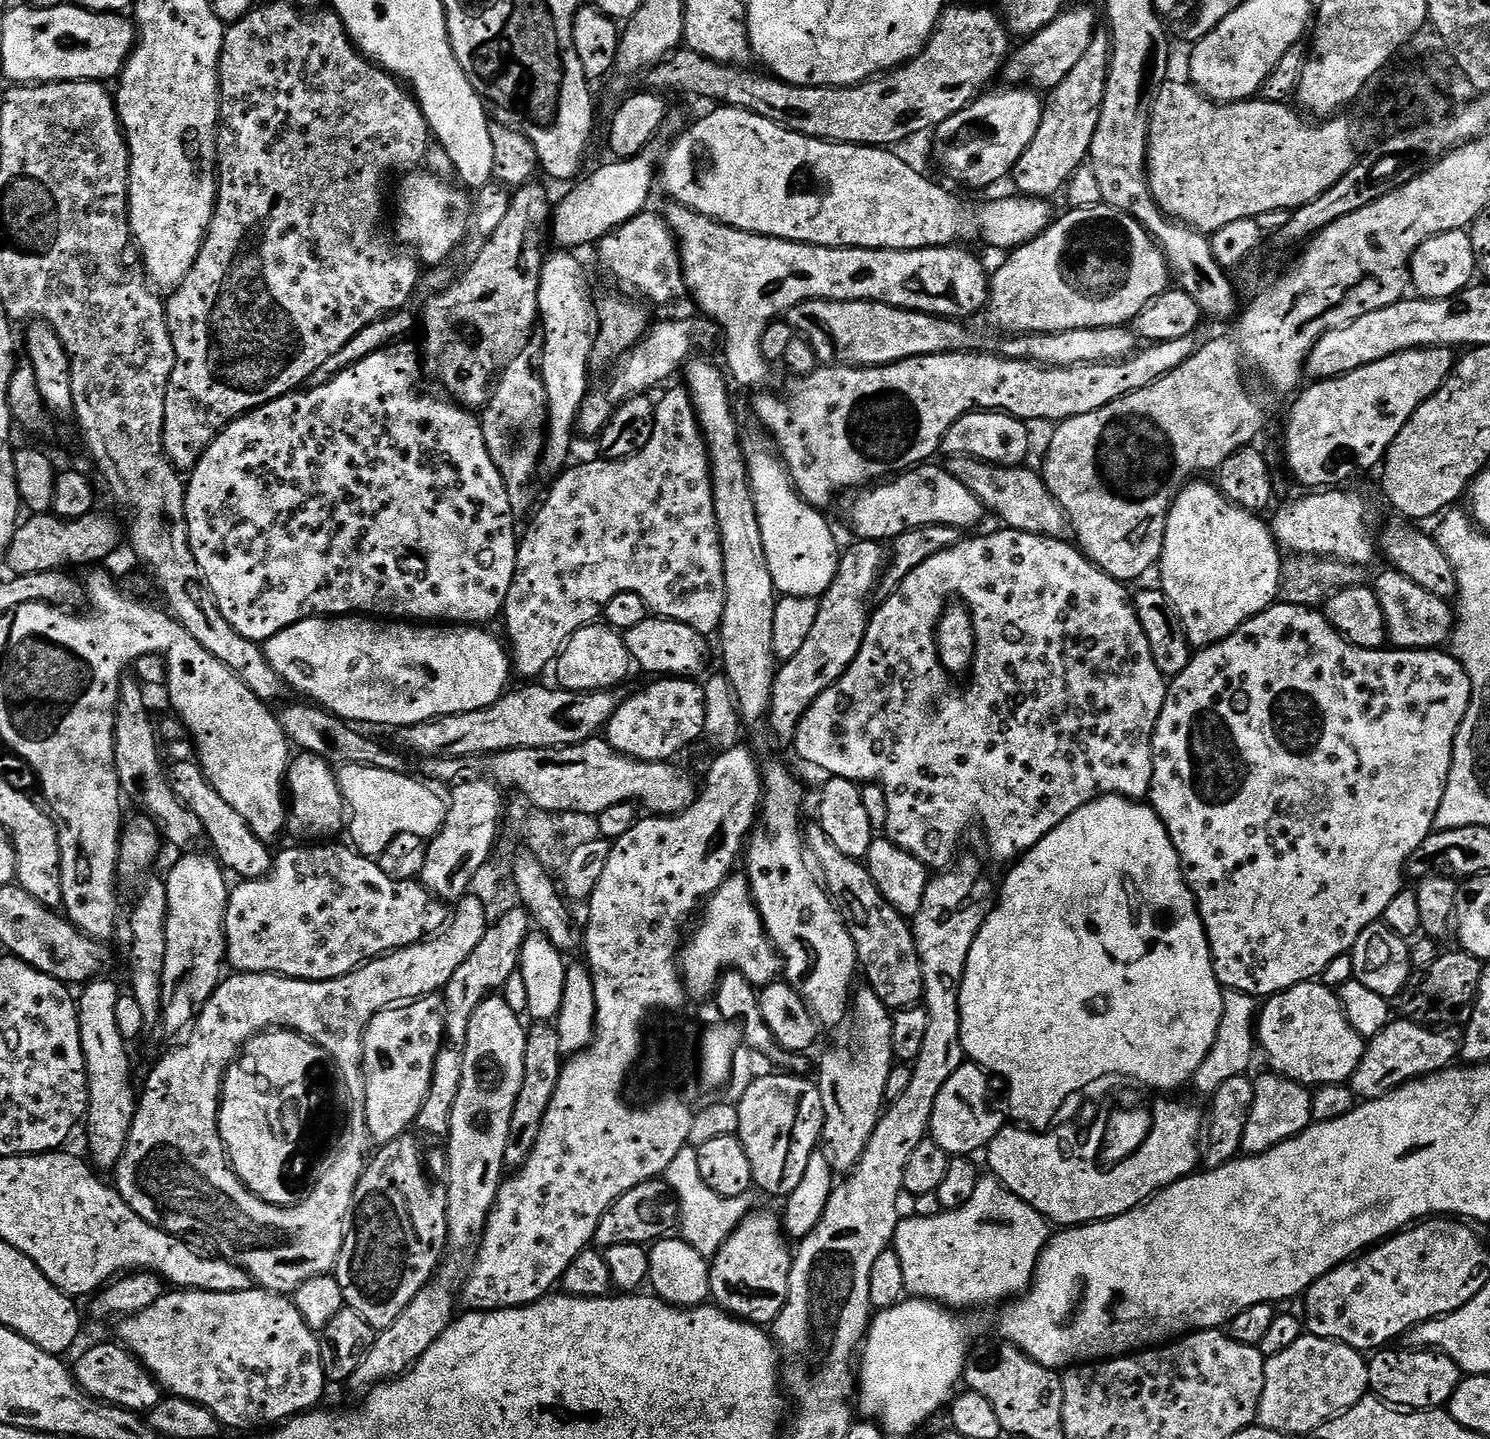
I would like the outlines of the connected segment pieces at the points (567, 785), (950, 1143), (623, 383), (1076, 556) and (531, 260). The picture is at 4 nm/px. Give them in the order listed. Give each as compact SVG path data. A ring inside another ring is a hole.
M593 738L582 742L581 744L571 744L565 748L519 748L518 750L510 750L509 752L497 752L487 757L486 763L488 763L487 775L491 777L493 781L501 789L507 790L507 788L517 788L522 795L523 799L527 801L532 808L541 808L544 811L556 812L556 813L577 813L581 812L584 815L590 815L597 817L600 812L606 810L607 807L614 806L618 803L631 804L635 802L641 809L645 808L645 813L655 814L657 816L679 816L680 813L685 812L687 808L692 805L693 800L698 795L698 784L691 780L686 773L680 768L675 768L675 763L672 762L653 762L650 760L636 760L632 756L624 756L618 750L614 750L608 744L607 739Z
M966 1062L954 1074L950 1082L938 1090L938 1102L934 1102L934 1114L930 1125L931 1139L948 1152L949 1157L971 1157L972 1152L987 1149L988 1143L1006 1126L1003 1111L995 1112L988 1105L988 1080L990 1076L980 1065Z
M707 319L700 320L664 320L661 324L653 323L648 329L647 336L637 342L629 352L621 356L611 369L612 381L608 384L604 396L589 395L580 408L578 417L578 428L582 433L599 437L604 427L608 424L608 419L612 417L614 406L619 406L631 396L643 396L651 393L655 384L660 384L663 380L668 380L672 375L679 373L687 365L692 352L699 344L708 344L712 339L717 339L718 328L715 323Z
M1003 530L1004 532L992 532L989 536L976 536L973 540L968 538L961 539L959 544L950 546L950 550L942 550L938 554L934 554L934 558L926 558L926 562L922 562L922 566L918 566L912 573L906 577L898 586L898 590L893 596L889 596L887 600L879 605L880 609L871 613L868 621L868 632L864 636L862 646L858 650L858 654L854 658L852 665L846 670L846 674L842 674L842 678L837 684L832 684L824 691L820 697L812 703L810 710L806 710L806 714L802 718L802 722L796 731L796 739L794 741L794 749L808 764L813 764L816 768L828 772L829 777L841 776L847 780L863 782L865 785L879 784L886 794L886 806L888 807L888 821L883 831L889 840L901 847L902 850L908 851L916 859L920 859L929 869L944 870L949 867L957 859L958 851L956 847L960 844L960 839L964 836L964 831L971 824L981 824L984 832L988 835L988 852L1003 866L1011 865L1020 859L1024 853L1029 852L1035 844L1042 842L1042 838L1046 838L1046 834L1050 834L1050 830L1054 830L1058 826L1062 826L1062 822L1066 822L1066 818L1070 818L1070 814L1074 814L1074 810L1078 810L1082 806L1086 806L1092 800L1097 800L1099 796L1126 796L1130 800L1137 802L1143 801L1145 797L1152 791L1152 775L1154 774L1154 762L1152 761L1152 735L1156 729L1158 718L1162 714L1162 706L1164 699L1168 693L1168 684L1166 678L1158 670L1158 666L1154 662L1154 654L1150 654L1150 642L1146 642L1146 634L1142 630L1142 622L1138 622L1138 614L1134 607L1133 597L1128 596L1128 592L1123 583L1114 578L1110 578L1110 574L1103 572L1097 564L1092 564L1086 559L1083 552L1075 543L1069 542L1067 539L1057 538L1054 536L1039 536L1038 534L1030 534L1029 532L1013 532L1011 530ZM953 598L959 598L963 603L967 604L969 612L972 614L972 625L976 631L976 656L972 660L970 669L970 677L972 676L972 684L968 684L964 689L960 689L958 685L952 684L953 677L946 671L944 665L940 662L940 654L936 647L936 628L940 625L940 619L944 613L944 609L948 607Z
M535 180L515 189L502 226L494 230L468 269L461 276L459 273L449 288L431 293L424 304L423 355L426 360L428 355L433 370L448 387L447 395L469 410L483 409L492 397L498 369L529 344L532 331L538 328L538 288L546 259L545 253L540 253L540 243L554 211L541 182Z

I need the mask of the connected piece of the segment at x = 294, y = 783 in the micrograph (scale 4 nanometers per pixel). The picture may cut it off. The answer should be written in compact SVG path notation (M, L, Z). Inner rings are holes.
M299 753L289 765L288 790L290 793L289 834L302 842L324 842L344 832L348 820L347 804L341 794L339 777L333 765L318 755Z

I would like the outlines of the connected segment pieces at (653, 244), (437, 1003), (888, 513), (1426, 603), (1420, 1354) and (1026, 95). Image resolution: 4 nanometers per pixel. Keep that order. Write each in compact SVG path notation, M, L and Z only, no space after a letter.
M652 211L640 212L630 218L630 222L601 238L598 242L600 268L620 287L617 289L621 293L635 294L656 304L668 304L685 295L684 263L680 261L680 245L676 243L676 236L667 219L661 213L659 216Z
M437 994L383 1008L370 1022L364 1035L366 1124L377 1145L398 1139L415 1125L432 1085L434 1062L444 1045L446 1018L444 997Z
M928 462L909 471L899 473L887 482L868 486L859 493L852 504L852 528L861 540L895 541L897 536L909 532L911 528L921 528L931 524L945 524L961 530L972 528L986 516L984 503L962 482L958 482L947 467L935 468Z
M1387 570L1374 583L1374 591L1378 598L1378 606L1382 606L1382 618L1386 618L1388 644L1396 650L1436 650L1447 645L1452 638L1454 627L1454 608L1451 603L1434 594L1430 590L1422 590L1418 582L1410 582L1406 574L1395 570Z
M1380 1350L1368 1360L1368 1387L1371 1395L1400 1410L1440 1410L1460 1385L1460 1367L1435 1350Z
M1004 86L1001 92L985 91L976 97L968 107L958 114L946 118L934 130L936 141L932 148L936 151L936 160L960 184L969 184L972 188L988 188L999 180L1007 181L1011 177L1018 158L1034 142L1034 134L1038 134L1038 126L1042 122L1044 100L1039 91L1028 86Z

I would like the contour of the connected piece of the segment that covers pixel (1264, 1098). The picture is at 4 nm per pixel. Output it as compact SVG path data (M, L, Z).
M1267 1070L1254 1080L1254 1106L1242 1134L1242 1149L1249 1156L1257 1156L1298 1134L1313 1123L1312 1094L1305 1085L1296 1080L1287 1080L1279 1071Z

